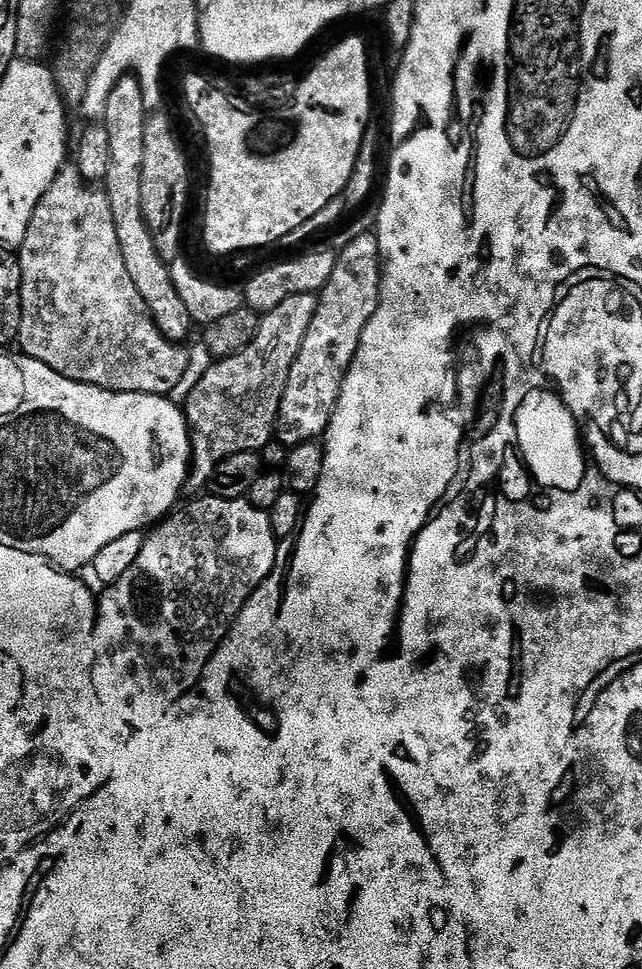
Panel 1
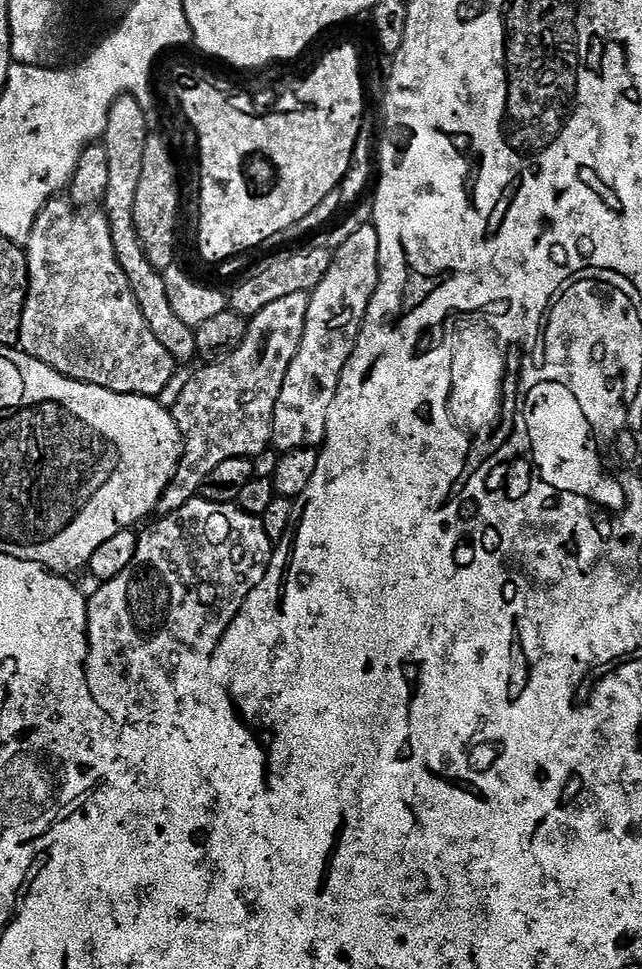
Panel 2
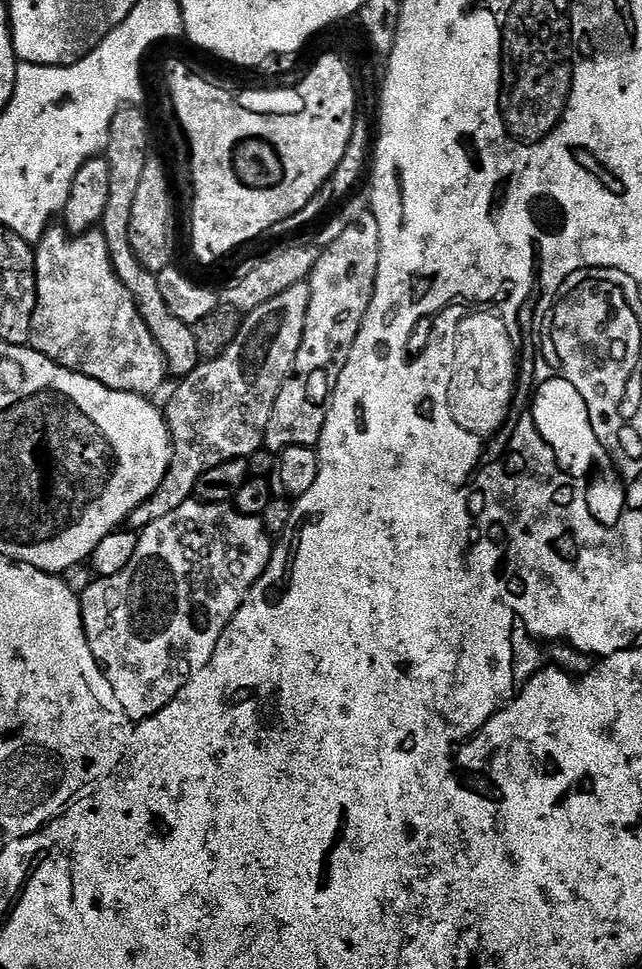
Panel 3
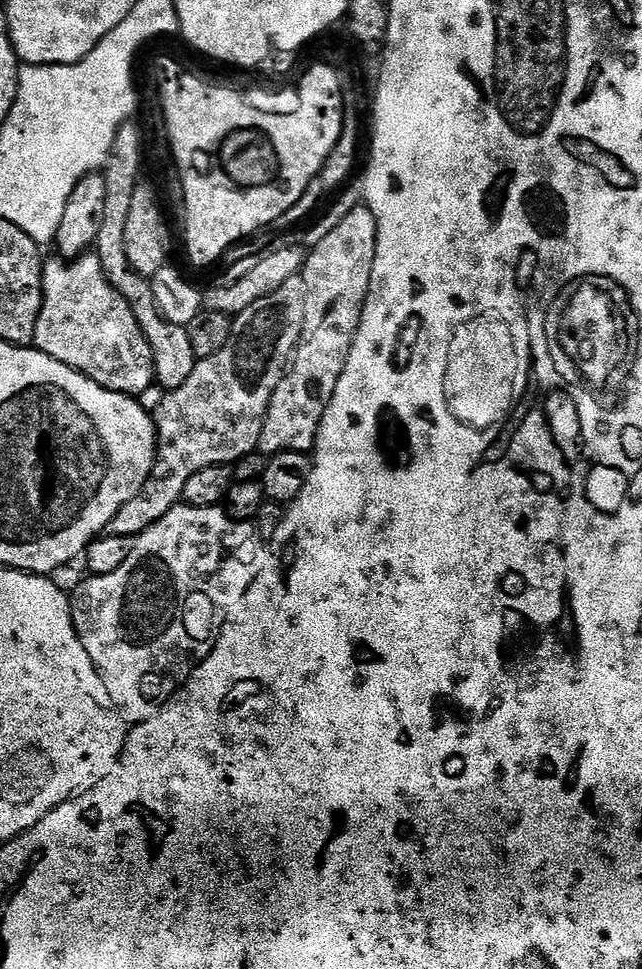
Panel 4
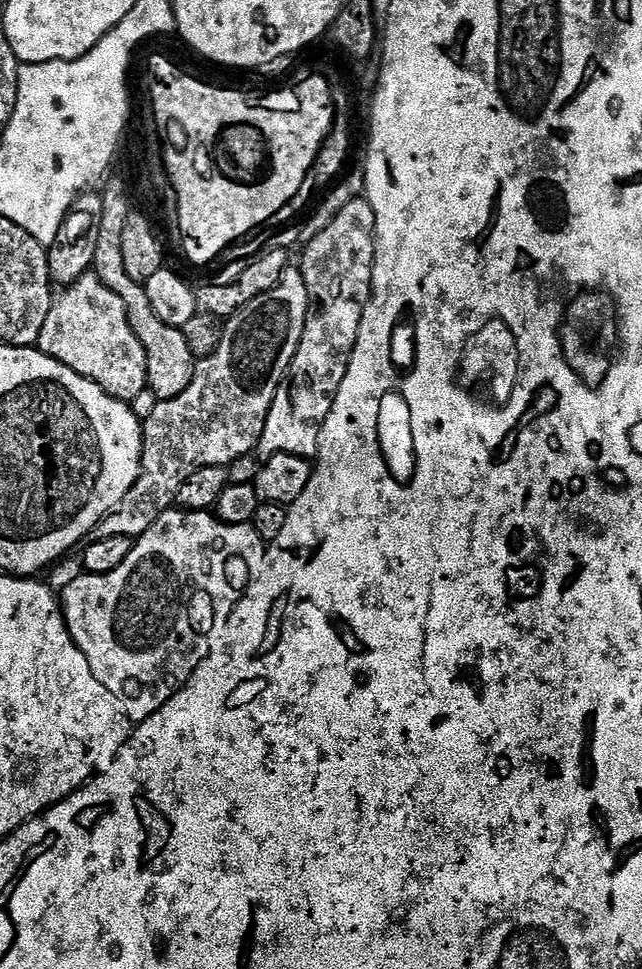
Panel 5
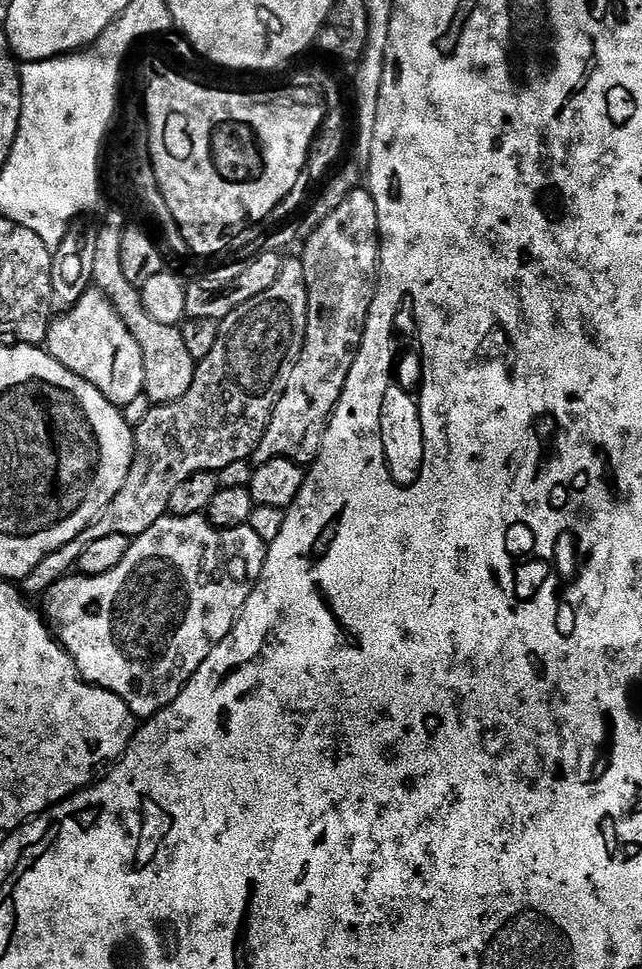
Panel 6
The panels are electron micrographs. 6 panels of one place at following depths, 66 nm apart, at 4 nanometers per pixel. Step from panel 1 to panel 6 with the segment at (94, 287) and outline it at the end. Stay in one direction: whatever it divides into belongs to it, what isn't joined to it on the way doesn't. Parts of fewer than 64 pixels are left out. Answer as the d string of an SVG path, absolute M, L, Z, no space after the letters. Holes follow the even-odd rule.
M89 290L68 312L53 319L46 341L46 350L66 370L78 374L90 386L94 386L109 402L123 410L144 395L144 367L142 350L134 342L134 334L126 330L126 322L118 318L114 306L103 294Z

